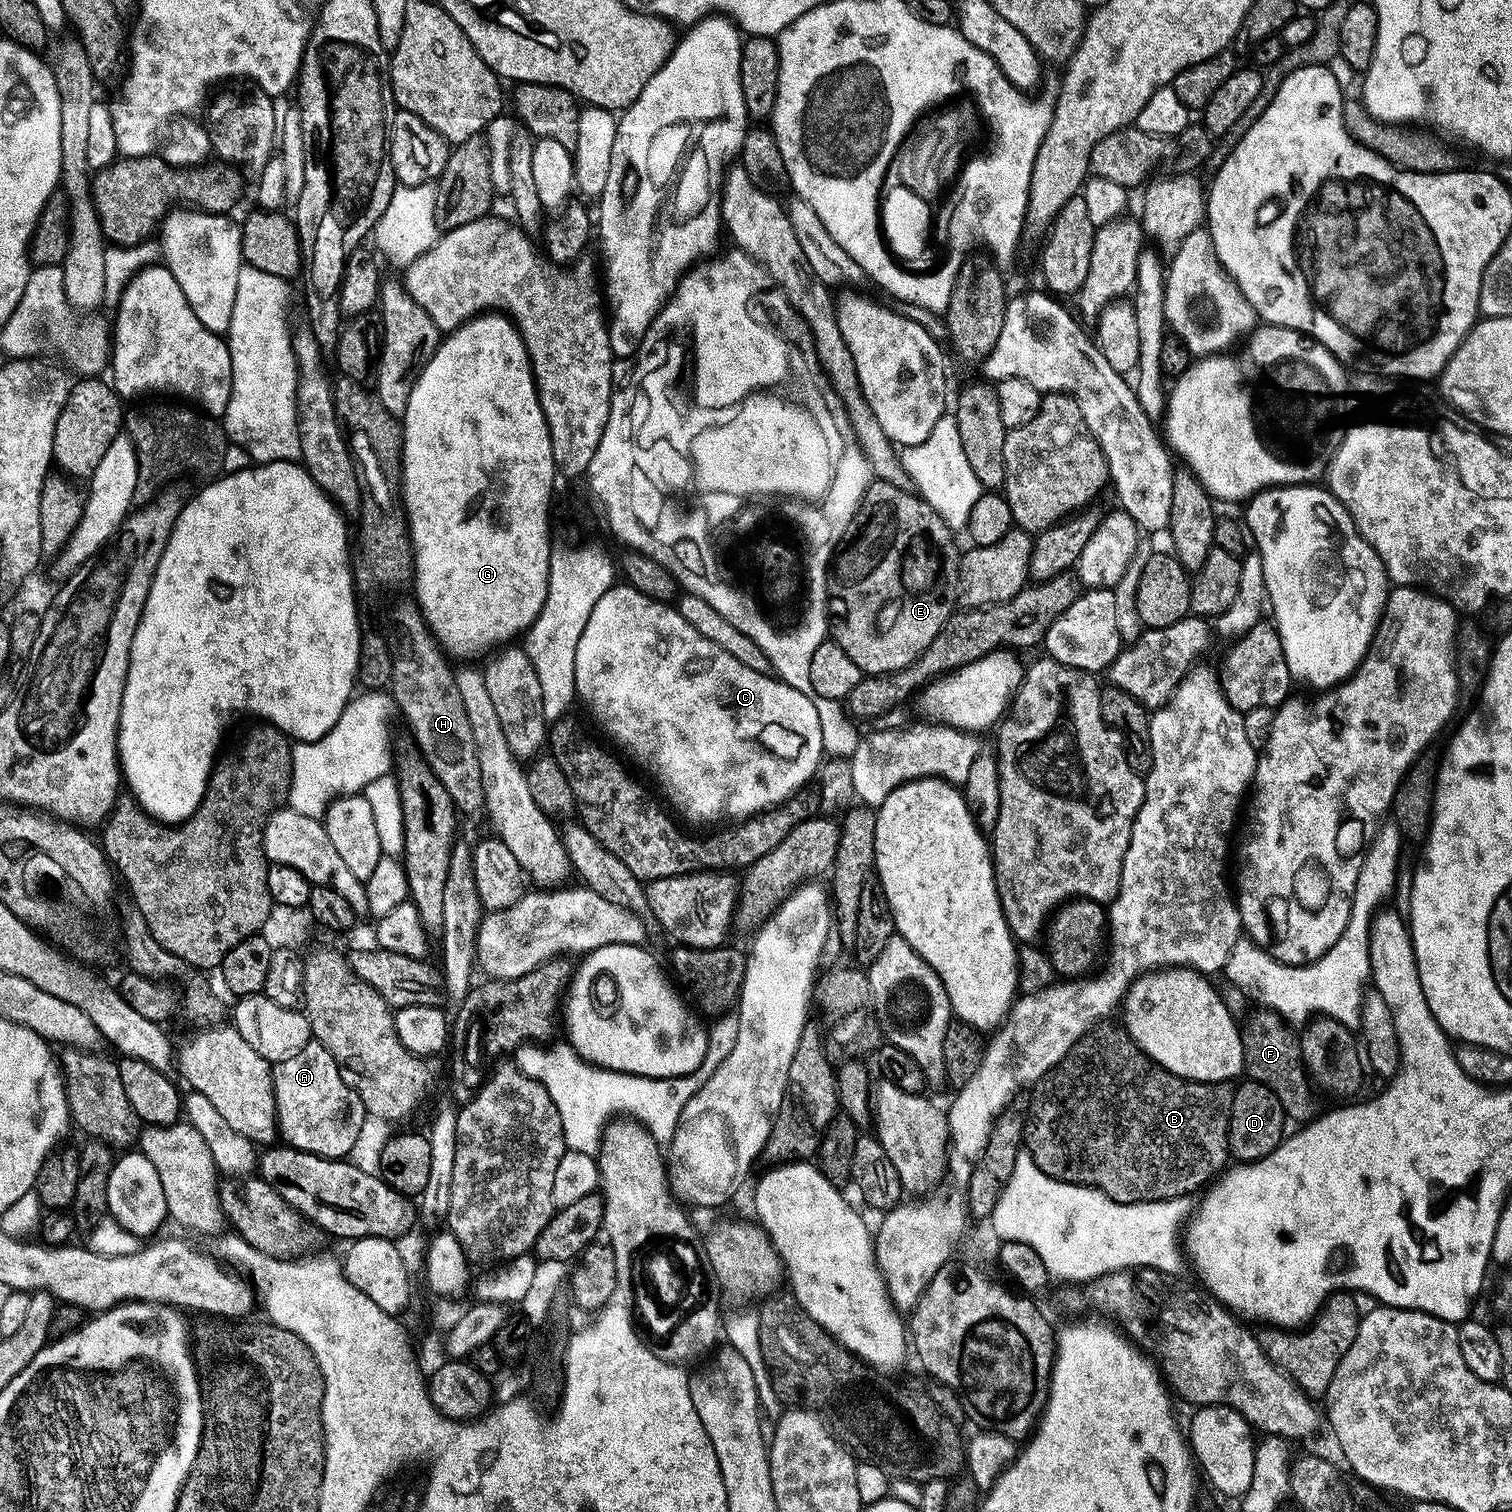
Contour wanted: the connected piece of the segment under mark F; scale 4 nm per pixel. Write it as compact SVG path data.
M1261 1007L1248 1021L1243 1021L1244 1038L1244 1072L1251 1079L1262 1082L1282 1102L1287 1119L1307 1122L1317 1115L1318 1109L1312 1101L1313 1085L1304 1069L1304 1059L1297 1033L1293 1031L1287 1020L1270 1008Z

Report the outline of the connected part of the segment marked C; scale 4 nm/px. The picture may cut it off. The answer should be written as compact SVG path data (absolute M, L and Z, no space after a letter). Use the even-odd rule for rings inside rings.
M623 582L606 590L602 598L590 610L590 618L586 618L586 630L582 630L582 638L578 638L578 650L574 650L574 682L579 703L588 707L590 715L596 719L596 724L609 736L616 740L616 744L636 764L641 764L652 775L654 783L660 787L662 795L668 799L667 807L673 813L680 812L684 820L692 824L716 824L719 820L732 820L731 822L743 822L749 816L759 816L762 812L778 808L791 800L801 791L800 788L808 779L819 773L822 757L825 755L822 740L821 723L818 718L818 710L810 697L805 696L799 690L794 690L786 685L775 675L750 670L750 666L742 666L738 658L726 654L726 650L718 650L714 642L708 638L702 638L686 618L675 607L667 603L652 600L646 594L634 590Z

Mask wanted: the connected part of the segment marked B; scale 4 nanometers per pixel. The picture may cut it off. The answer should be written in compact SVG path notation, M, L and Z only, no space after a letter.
M1101 1022L1092 1028L1073 1048L1068 1051L1058 1062L1055 1068L1050 1069L1041 1080L1031 1089L1032 1097L1026 1107L1026 1119L1024 1122L1023 1147L1034 1158L1038 1170L1055 1180L1061 1180L1067 1184L1081 1184L1087 1188L1102 1190L1114 1202L1142 1203L1170 1200L1179 1196L1191 1197L1200 1187L1211 1185L1225 1171L1230 1160L1228 1151L1228 1131L1230 1130L1230 1106L1234 1102L1235 1087L1231 1083L1211 1084L1210 1082L1198 1082L1187 1080L1170 1070L1166 1070L1161 1064L1155 1064L1144 1051L1133 1042L1132 1035L1127 1028L1119 1023Z

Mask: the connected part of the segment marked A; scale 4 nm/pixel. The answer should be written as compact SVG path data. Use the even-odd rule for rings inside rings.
M315 1042L302 1046L302 1050L298 1050L298 1054L290 1054L290 1058L275 1061L272 1085L276 1103L276 1127L279 1139L287 1147L297 1148L299 1152L325 1156L331 1160L339 1160L349 1155L348 1151L355 1146L356 1139L364 1128L366 1113L364 1104L360 1101L360 1093L349 1081L348 1084L344 1081L343 1075L345 1076L345 1073L330 1054L330 1050Z

